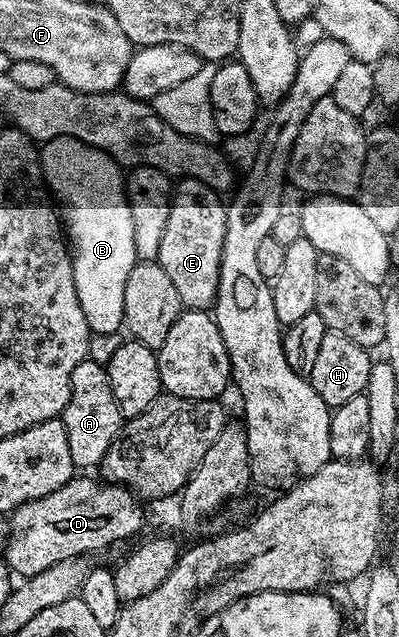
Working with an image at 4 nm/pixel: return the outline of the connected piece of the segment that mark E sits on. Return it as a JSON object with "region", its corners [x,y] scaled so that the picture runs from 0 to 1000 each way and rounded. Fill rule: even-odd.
{"region":[[[451,279],[431,295],[426,336],[416,339],[391,410],[436,444],[454,482],[476,487],[529,488],[539,477],[571,330],[564,312],[551,311],[531,294],[484,279]]]}

